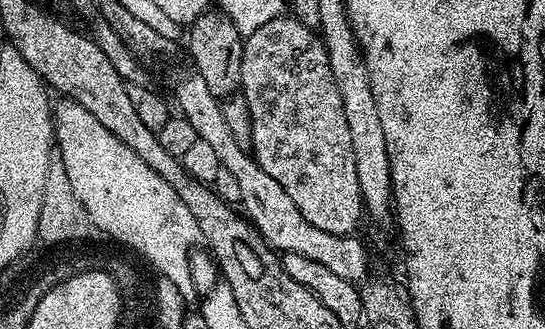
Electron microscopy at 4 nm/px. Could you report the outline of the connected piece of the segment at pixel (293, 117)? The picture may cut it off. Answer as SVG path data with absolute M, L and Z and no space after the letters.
M282 16L271 20L263 28L256 29L244 39L244 43L243 93L251 108L251 140L253 141L251 153L253 159L259 164L259 168L263 168L263 172L267 172L267 176L279 180L283 192L287 192L287 196L291 196L291 200L295 200L295 208L299 208L299 212L303 212L303 216L307 216L307 220L311 220L311 224L315 224L315 228L323 228L323 232L331 232L332 234L356 235L357 229L361 226L361 218L366 217L365 200L359 188L359 175L355 173L355 151L351 149L351 131L347 129L347 116L343 113L343 100L339 97L339 87L335 84L335 76L331 76L331 64L327 60L325 44L321 41L320 33L312 26L303 25L298 18Z

